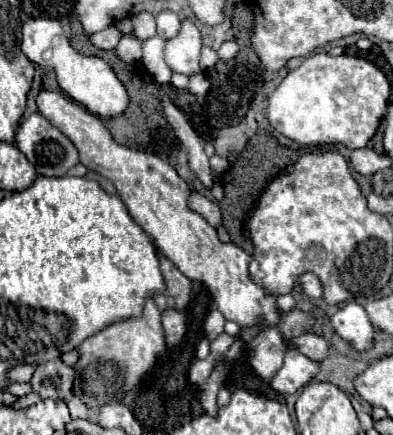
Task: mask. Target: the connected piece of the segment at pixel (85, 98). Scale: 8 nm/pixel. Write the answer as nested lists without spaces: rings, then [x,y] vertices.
[[[50,17],[26,19],[22,23],[20,49],[32,63],[40,67],[52,67],[56,71],[60,89],[68,93],[76,103],[84,105],[90,113],[110,119],[120,115],[128,107],[128,93],[122,81],[116,77],[116,73],[100,57],[86,57],[80,55],[76,49],[72,49],[58,19],[50,19]]]

